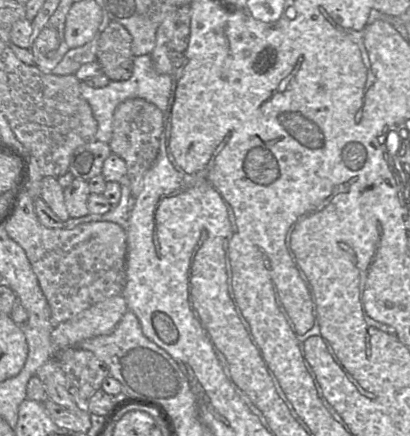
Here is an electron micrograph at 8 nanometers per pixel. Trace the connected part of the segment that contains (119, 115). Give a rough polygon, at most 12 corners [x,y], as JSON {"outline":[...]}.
{"outline":[[141,98],[120,103],[109,142],[126,163],[131,194],[143,188],[164,113]]}

